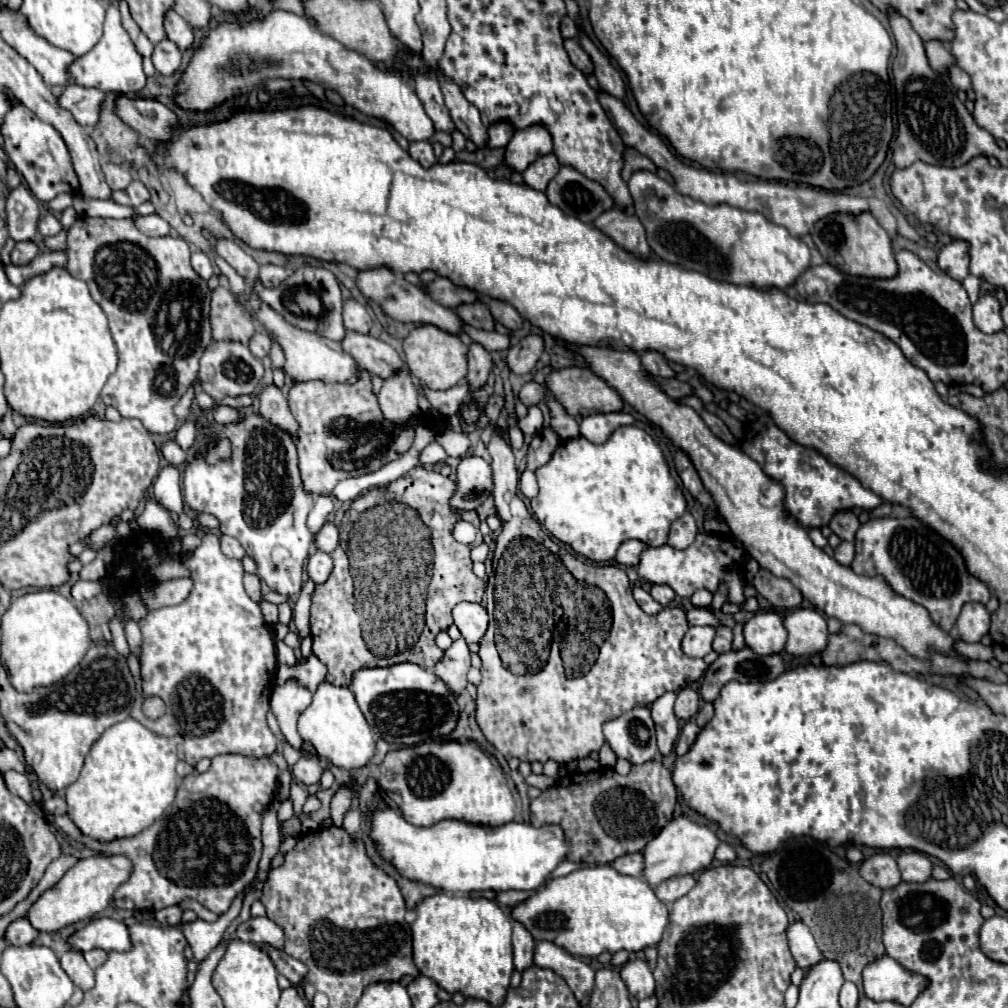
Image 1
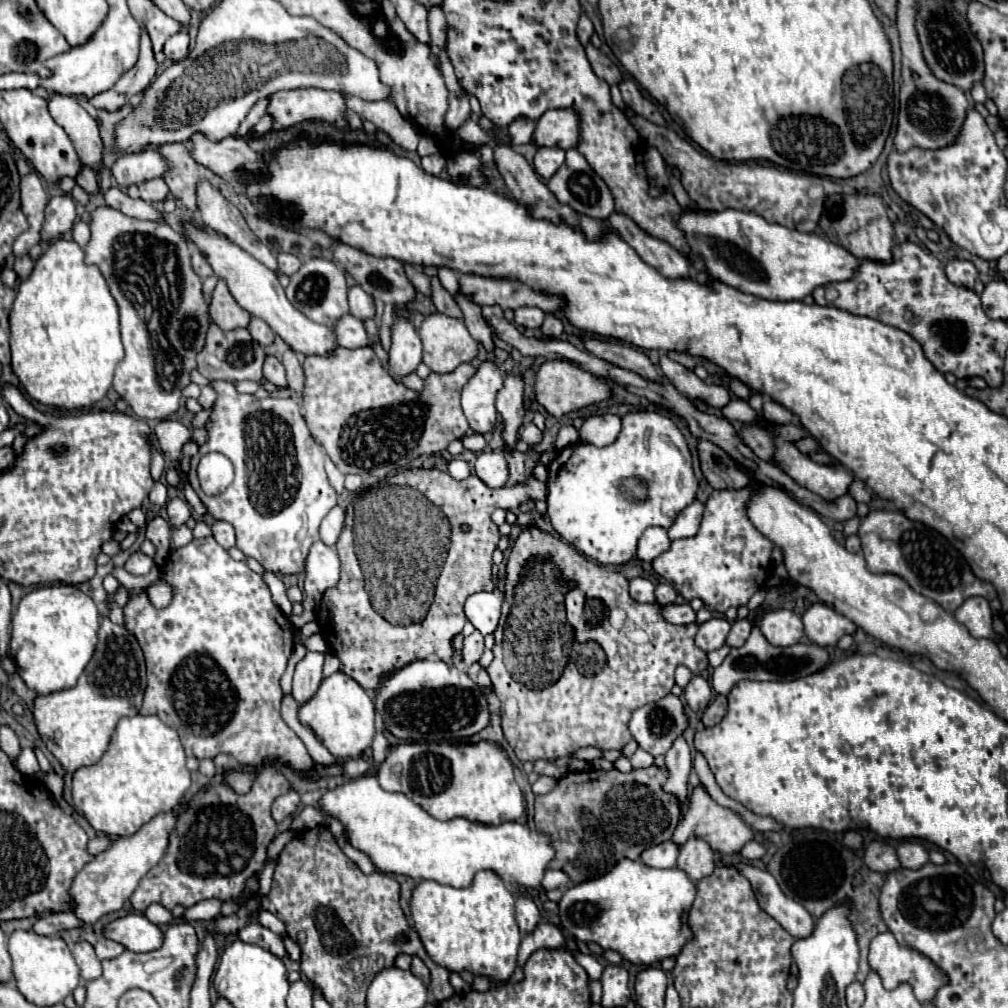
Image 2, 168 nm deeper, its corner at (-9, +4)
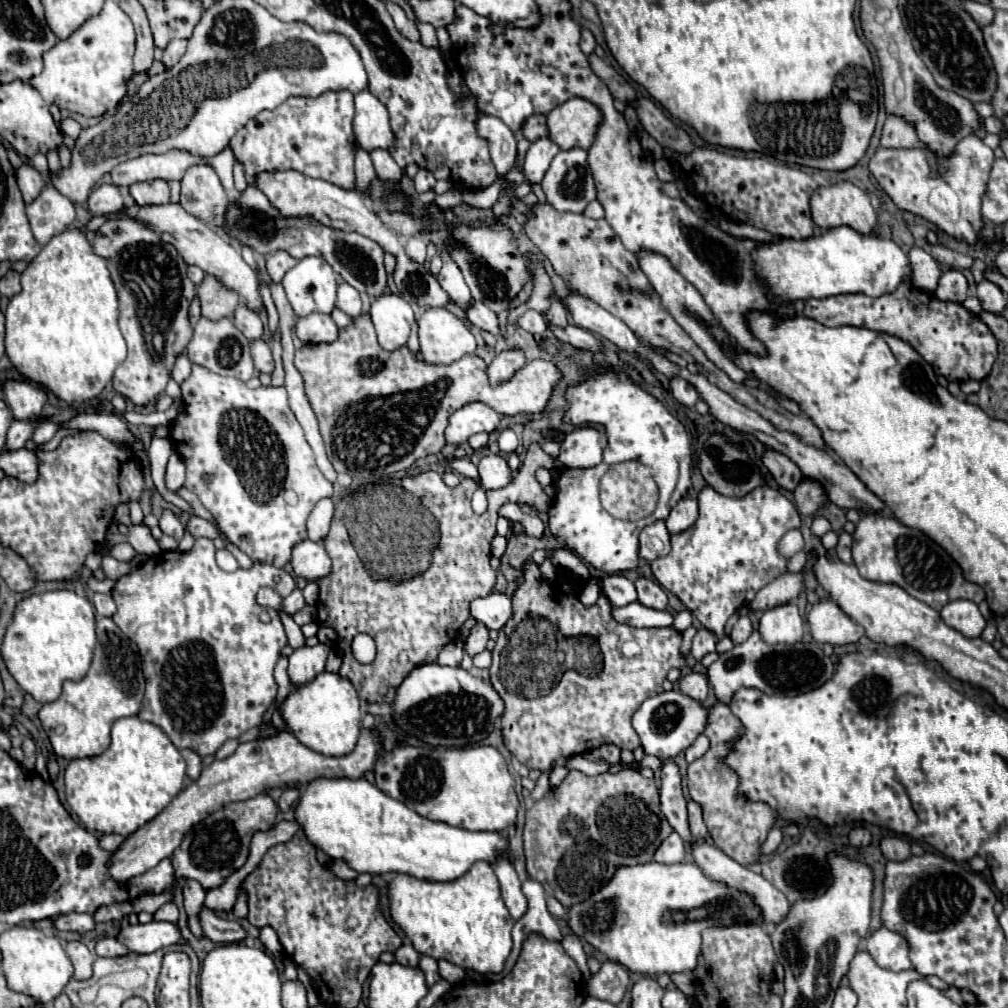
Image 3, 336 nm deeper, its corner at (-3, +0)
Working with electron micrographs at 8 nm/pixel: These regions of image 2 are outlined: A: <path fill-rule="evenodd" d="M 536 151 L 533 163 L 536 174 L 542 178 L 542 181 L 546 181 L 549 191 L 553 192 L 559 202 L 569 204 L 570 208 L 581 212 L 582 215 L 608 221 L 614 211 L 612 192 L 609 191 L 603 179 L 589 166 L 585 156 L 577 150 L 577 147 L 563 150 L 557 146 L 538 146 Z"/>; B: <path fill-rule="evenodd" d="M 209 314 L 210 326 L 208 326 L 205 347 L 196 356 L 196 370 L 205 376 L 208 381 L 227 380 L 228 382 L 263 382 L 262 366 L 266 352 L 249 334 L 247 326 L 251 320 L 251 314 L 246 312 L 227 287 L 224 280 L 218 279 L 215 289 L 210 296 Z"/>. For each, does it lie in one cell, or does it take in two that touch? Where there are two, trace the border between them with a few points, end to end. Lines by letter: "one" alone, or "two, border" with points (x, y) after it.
A: two, border (566, 150), (564, 160), (546, 181)
B: two, border (211, 320), (225, 330), (236, 327), (244, 327), (246, 329)

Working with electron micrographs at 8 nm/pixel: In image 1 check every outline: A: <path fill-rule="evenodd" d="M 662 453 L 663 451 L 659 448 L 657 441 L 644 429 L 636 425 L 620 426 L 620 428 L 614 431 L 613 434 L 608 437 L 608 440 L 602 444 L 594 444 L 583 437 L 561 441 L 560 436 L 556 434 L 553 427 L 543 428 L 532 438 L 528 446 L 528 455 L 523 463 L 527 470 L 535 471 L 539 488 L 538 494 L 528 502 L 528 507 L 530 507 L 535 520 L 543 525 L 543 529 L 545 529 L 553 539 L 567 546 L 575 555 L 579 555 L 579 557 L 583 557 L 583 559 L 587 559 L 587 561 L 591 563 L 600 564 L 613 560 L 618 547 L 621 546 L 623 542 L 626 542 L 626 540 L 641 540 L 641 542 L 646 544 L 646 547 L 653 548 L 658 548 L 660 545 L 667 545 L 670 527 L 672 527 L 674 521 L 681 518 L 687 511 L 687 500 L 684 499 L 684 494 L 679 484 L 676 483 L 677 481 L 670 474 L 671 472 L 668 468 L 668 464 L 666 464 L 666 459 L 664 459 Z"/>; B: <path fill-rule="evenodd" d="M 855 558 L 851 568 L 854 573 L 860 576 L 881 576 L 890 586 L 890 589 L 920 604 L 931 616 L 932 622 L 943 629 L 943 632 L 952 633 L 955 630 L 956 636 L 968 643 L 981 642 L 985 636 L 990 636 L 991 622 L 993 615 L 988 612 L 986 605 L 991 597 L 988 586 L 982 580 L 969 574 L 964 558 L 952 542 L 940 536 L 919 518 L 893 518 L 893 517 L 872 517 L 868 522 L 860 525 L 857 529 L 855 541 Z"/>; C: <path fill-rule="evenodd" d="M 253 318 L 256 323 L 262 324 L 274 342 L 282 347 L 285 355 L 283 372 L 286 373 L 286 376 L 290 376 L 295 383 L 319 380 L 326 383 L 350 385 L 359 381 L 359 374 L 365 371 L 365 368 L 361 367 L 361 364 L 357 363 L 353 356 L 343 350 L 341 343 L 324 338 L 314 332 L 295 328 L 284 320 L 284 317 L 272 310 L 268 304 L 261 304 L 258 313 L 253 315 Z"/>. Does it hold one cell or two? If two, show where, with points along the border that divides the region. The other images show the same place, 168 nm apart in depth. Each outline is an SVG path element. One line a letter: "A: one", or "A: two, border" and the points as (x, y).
A: two, border (561, 441), (548, 461), (535, 471)
B: two, border (984, 604), (968, 601), (960, 609), (955, 622), (955, 629)
C: one

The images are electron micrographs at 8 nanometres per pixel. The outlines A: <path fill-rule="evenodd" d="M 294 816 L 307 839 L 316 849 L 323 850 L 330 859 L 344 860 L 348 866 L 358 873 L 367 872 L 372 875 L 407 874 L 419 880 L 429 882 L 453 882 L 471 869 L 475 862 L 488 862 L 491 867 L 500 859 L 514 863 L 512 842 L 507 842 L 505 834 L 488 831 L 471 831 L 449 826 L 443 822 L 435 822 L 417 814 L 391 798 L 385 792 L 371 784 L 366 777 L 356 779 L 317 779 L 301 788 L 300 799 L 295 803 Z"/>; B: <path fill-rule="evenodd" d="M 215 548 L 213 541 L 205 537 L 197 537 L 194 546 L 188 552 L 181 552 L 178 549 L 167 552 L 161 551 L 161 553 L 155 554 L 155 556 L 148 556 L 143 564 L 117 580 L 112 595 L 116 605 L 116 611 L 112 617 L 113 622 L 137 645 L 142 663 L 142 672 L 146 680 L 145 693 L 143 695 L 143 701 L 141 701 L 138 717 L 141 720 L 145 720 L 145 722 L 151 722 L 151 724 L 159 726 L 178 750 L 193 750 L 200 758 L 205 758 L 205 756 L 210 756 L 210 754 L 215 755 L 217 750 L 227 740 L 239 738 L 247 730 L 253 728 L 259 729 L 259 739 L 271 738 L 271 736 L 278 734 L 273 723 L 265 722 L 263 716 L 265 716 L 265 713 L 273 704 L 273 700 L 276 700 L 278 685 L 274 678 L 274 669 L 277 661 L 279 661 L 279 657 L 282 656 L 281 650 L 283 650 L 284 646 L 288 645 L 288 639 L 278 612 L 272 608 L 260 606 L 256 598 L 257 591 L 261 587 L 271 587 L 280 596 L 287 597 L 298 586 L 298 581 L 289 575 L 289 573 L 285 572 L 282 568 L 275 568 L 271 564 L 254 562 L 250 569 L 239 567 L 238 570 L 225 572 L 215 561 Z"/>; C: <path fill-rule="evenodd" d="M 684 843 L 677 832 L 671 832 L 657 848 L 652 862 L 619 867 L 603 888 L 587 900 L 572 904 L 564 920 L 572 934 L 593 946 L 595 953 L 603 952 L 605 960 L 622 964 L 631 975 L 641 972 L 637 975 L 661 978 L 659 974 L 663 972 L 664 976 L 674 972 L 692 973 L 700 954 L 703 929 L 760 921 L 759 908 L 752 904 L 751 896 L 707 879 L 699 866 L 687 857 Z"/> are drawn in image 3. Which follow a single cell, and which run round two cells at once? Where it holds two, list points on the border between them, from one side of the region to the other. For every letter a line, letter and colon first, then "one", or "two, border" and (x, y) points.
A: one
B: one
C: two, border (689, 859), (670, 864), (653, 861)

